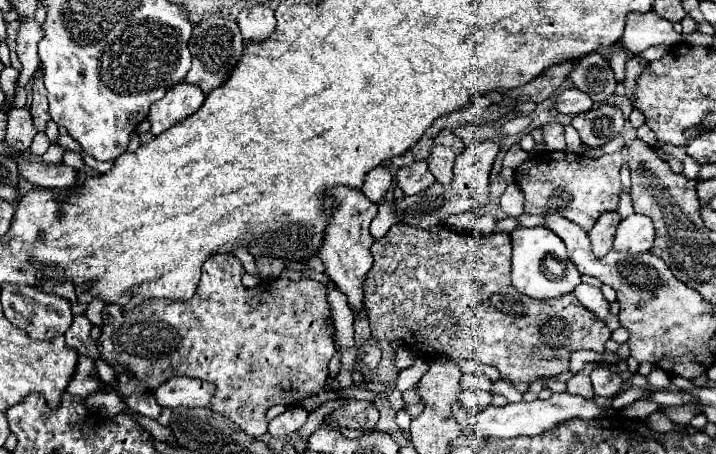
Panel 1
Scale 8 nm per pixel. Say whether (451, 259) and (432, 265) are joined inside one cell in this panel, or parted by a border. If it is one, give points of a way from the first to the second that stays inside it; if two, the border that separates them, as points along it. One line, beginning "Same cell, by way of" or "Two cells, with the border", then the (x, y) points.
Same cell, by way of (440, 258)

